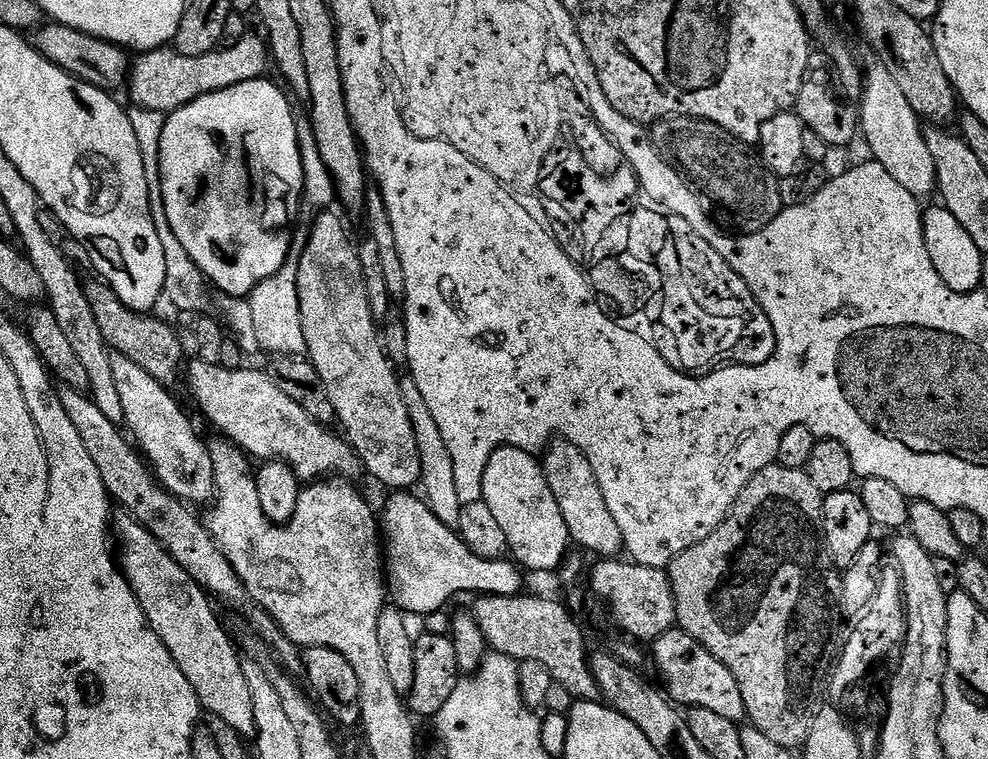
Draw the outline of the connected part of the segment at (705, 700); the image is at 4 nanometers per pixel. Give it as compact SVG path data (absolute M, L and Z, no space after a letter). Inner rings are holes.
M673 630L662 634L657 640L651 641L652 660L656 663L656 668L660 671L660 676L664 679L663 687L666 695L673 704L689 708L705 708L714 710L722 718L730 718L737 722L743 721L746 717L746 702L742 702L742 690L722 662L710 654L690 634Z

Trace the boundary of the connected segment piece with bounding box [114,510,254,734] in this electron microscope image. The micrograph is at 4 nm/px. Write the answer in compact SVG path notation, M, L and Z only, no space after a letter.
M129 512L117 513L114 540L120 543L118 564L146 614L148 625L162 638L174 662L178 662L182 674L186 674L190 686L194 686L201 709L208 716L230 722L241 734L247 733L247 728L249 731L254 725L254 702L250 698L250 686L246 686L242 656L236 653L227 630L220 625L209 593L174 562L162 542L158 542L144 524L137 522Z

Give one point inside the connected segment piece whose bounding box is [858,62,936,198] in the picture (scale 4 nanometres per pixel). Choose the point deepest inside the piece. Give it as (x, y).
(895, 134)

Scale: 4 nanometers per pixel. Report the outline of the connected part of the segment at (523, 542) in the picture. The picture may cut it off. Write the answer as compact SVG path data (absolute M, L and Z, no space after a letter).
M502 447L494 454L490 454L490 462L486 462L482 490L484 504L490 506L498 526L502 526L502 534L506 534L511 559L529 573L552 572L555 568L557 571L569 555L570 537L566 522L562 518L562 510L554 498L554 490L550 490L550 482L546 482L543 463L533 453L524 452L521 448Z

